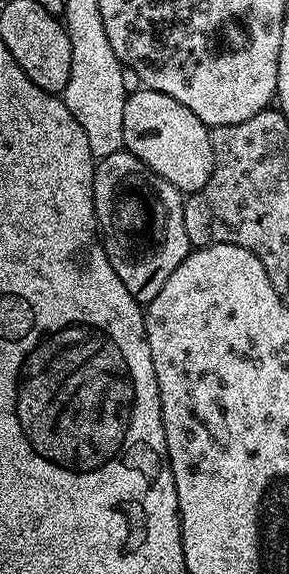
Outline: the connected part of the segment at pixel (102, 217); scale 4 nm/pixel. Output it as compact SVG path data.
M120 151L98 158L93 179L93 199L103 250L107 252L109 263L113 263L113 271L117 271L117 279L125 283L125 291L129 291L135 301L151 301L157 291L165 287L165 279L169 279L169 275L177 271L181 259L185 259L193 248L189 235L185 235L184 194L161 179L161 175L154 173L145 163L141 163L141 159L137 159L132 153Z

